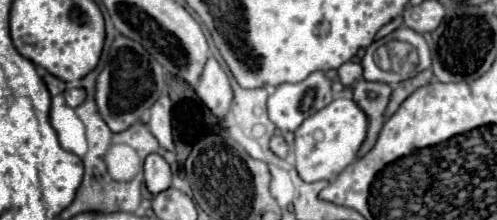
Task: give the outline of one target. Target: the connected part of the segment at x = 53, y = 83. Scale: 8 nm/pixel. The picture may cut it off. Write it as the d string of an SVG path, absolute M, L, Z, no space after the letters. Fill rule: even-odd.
M46 74L46 76L44 76L44 84L46 84L46 88L48 88L48 92L50 92L52 96L62 94L62 92L66 90L66 84L64 84L62 80L58 80L56 76L52 76L52 74Z

